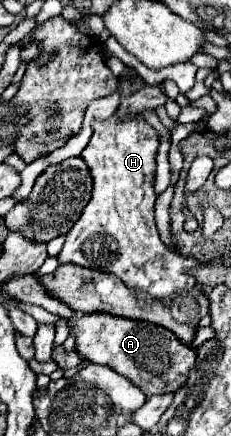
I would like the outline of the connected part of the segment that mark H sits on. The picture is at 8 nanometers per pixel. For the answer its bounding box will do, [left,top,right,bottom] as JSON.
[57,116,205,298]

